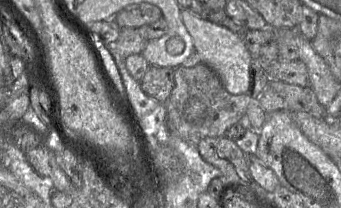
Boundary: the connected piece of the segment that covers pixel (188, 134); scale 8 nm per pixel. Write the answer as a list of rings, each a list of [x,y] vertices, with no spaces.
[[[206,64],[194,67],[179,66],[174,70],[174,87],[165,102],[165,124],[169,133],[197,145],[205,137],[224,137],[229,127],[238,123],[254,101],[248,94],[231,95],[219,76]]]

